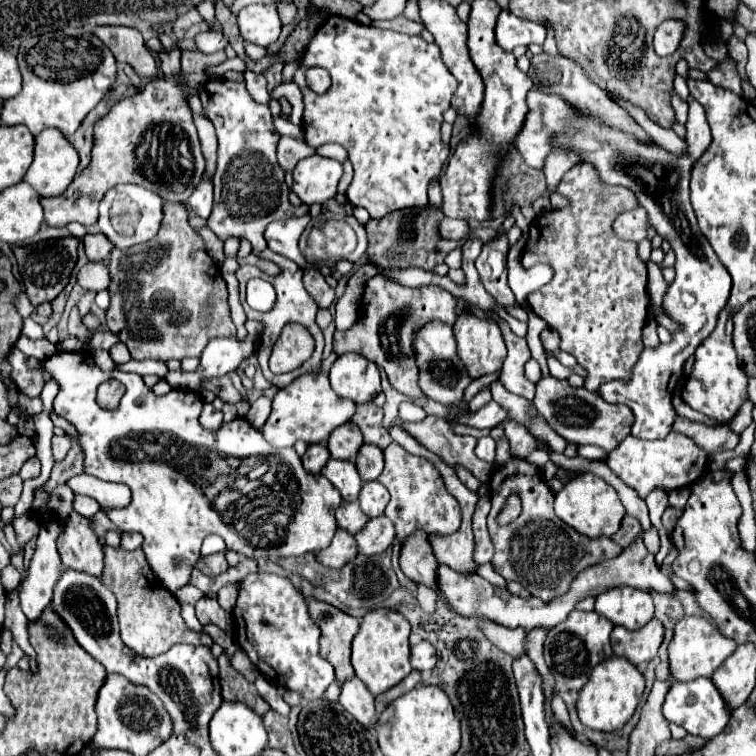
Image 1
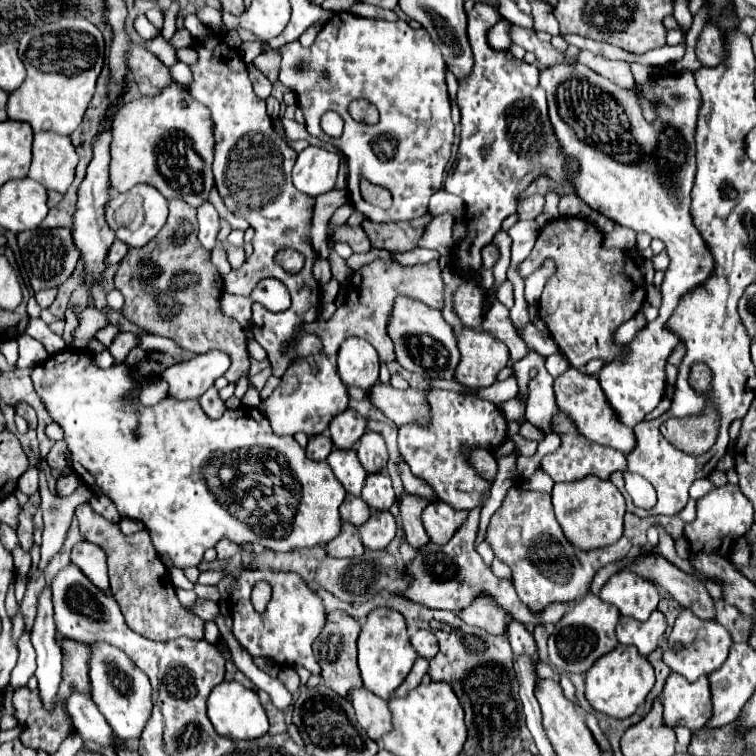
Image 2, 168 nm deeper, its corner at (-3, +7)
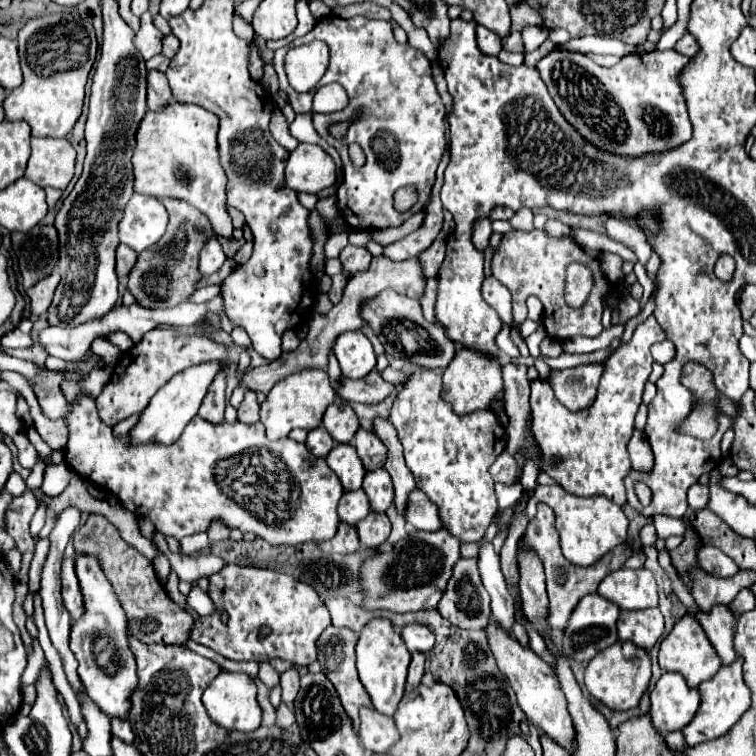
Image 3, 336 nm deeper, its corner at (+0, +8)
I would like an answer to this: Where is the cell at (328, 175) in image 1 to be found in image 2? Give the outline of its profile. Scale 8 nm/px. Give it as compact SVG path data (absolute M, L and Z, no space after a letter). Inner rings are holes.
M308 146L298 154L298 160L294 164L294 186L308 196L324 194L334 188L338 164L340 158L334 152L328 152L318 146Z

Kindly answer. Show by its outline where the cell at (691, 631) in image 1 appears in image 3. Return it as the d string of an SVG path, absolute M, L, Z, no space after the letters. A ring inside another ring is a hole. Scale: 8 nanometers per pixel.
M687 613L685 617L681 617L675 627L671 629L671 633L663 639L661 649L659 649L659 665L663 671L677 671L685 677L687 685L697 687L701 681L711 679L719 667L721 667L721 659L717 655L717 651L713 649L711 641L707 639L707 635L703 633L699 621L695 621L695 617L691 613Z

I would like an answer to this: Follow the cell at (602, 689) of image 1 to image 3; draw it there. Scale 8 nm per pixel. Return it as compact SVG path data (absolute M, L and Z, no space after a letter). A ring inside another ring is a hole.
M617 641L611 645L611 649L605 649L599 653L599 657L593 657L593 661L585 669L585 687L603 705L607 705L613 711L627 711L635 709L647 691L651 681L651 659L647 651L633 645L631 641L623 643Z

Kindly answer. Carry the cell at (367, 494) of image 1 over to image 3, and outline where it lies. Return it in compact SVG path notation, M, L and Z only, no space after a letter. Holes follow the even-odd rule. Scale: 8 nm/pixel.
M375 469L365 475L363 491L369 497L371 509L375 513L385 513L387 507L393 503L393 483L385 469Z

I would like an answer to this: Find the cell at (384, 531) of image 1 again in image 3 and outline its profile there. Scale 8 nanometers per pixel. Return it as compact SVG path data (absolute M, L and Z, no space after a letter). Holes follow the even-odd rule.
M371 511L365 519L361 519L355 525L357 533L359 533L359 541L371 549L377 549L379 545L385 543L385 539L391 533L391 523L387 519L385 513L375 513Z

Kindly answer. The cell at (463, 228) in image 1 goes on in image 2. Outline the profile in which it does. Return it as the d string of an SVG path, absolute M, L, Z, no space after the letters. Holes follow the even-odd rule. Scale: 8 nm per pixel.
M444 214L444 216L434 216L430 220L430 224L424 230L424 236L420 238L418 246L420 248L432 248L438 250L442 256L448 256L454 240L452 240L452 226L454 226L454 218Z

